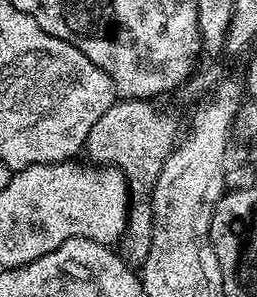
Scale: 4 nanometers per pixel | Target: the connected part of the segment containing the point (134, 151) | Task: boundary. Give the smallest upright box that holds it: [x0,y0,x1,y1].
[84,99,180,267]

